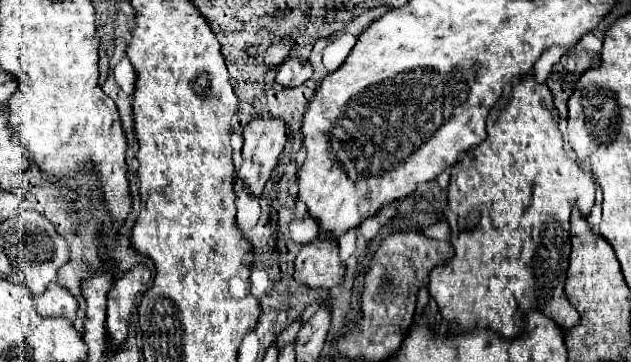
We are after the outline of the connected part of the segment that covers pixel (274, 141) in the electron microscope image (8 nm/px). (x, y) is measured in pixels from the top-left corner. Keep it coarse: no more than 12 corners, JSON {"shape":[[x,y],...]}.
{"shape":[[256,114],[242,130],[238,176],[260,196],[286,144],[282,118]]}

